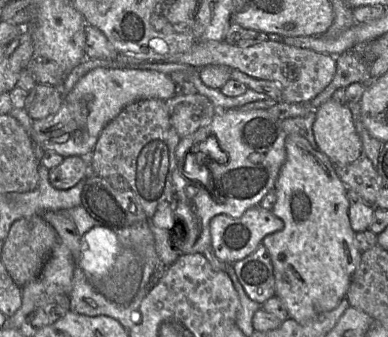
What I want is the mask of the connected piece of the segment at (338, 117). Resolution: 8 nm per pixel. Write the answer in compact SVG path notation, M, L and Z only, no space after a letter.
M330 99L316 109L313 134L318 150L334 165L345 166L363 153L351 110L344 103Z

